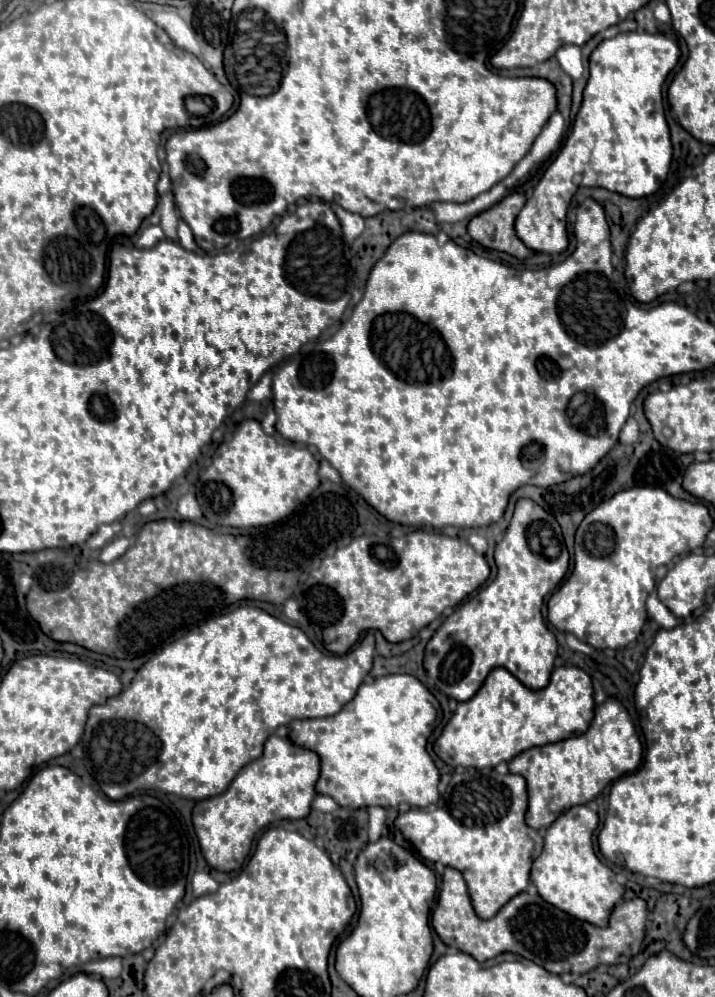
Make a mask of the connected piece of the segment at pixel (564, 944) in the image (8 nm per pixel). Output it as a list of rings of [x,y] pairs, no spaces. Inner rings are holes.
[[[446,868],[442,874],[438,904],[432,912],[432,926],[446,946],[454,946],[456,950],[470,954],[478,962],[490,960],[502,952],[514,952],[526,960],[540,964],[552,974],[586,974],[600,964],[610,966],[634,958],[646,932],[646,902],[642,898],[622,900],[616,905],[616,912],[612,914],[608,926],[598,928],[594,924],[568,916],[566,912],[544,902],[540,896],[520,892],[493,918],[484,920],[476,916],[470,904],[462,874],[454,868]]]

